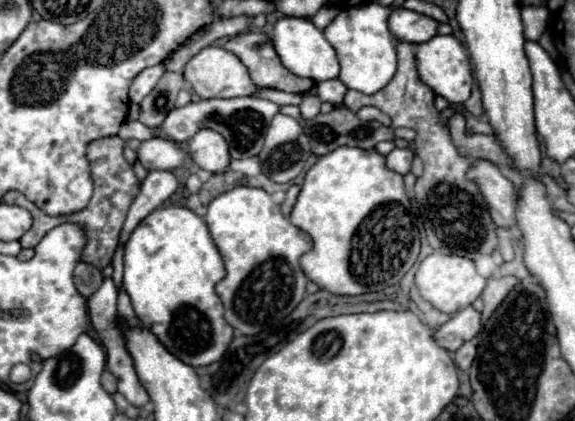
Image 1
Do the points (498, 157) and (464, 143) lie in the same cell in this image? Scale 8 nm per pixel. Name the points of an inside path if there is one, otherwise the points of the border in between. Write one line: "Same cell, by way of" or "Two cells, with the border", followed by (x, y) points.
Same cell, by way of (484, 140)

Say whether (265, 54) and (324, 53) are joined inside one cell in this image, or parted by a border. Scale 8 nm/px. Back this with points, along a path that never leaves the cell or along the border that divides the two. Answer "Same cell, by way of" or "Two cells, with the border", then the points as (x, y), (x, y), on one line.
Two cells, with the border (269, 32), (273, 47), (276, 49), (276, 54), (280, 57), (282, 64), (292, 74), (302, 78), (309, 78), (317, 83)

